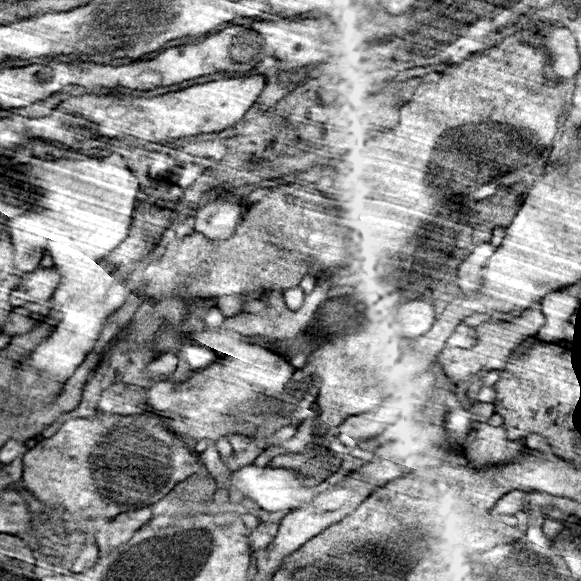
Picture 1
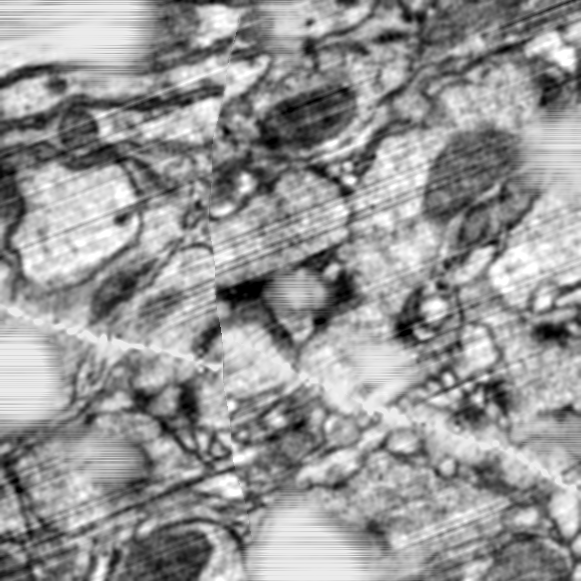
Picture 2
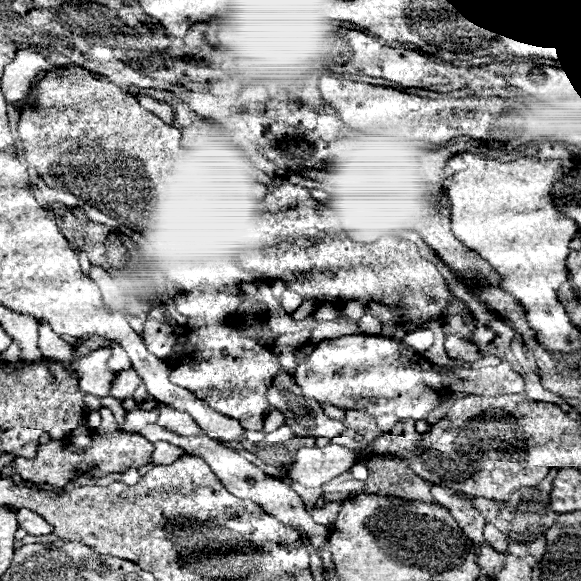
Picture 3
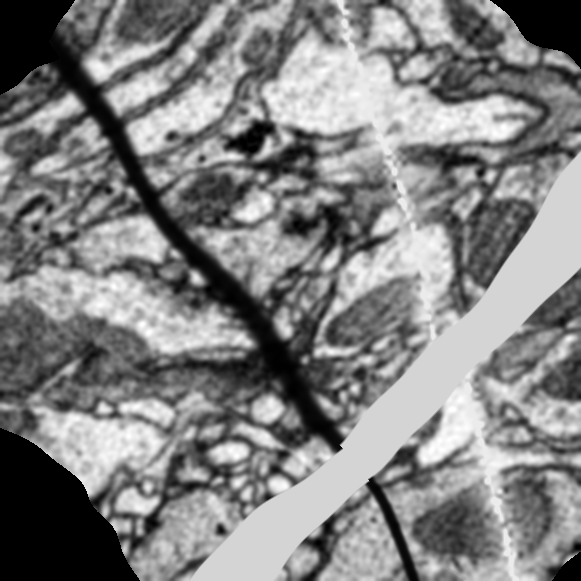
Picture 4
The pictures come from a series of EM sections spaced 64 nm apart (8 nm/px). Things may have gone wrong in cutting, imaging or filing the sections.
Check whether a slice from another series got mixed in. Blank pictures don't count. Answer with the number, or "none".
none

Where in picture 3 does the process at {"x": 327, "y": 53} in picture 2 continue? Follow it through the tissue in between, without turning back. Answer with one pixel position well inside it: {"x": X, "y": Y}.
{"x": 254, "y": 93}

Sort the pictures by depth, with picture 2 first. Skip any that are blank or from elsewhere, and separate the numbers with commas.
2, 3, 1, 4

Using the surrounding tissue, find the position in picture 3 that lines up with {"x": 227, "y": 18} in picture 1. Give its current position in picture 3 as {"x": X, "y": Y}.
{"x": 357, "y": 20}

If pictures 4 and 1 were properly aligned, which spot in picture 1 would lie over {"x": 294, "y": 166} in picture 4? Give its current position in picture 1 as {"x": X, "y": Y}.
{"x": 163, "y": 227}

